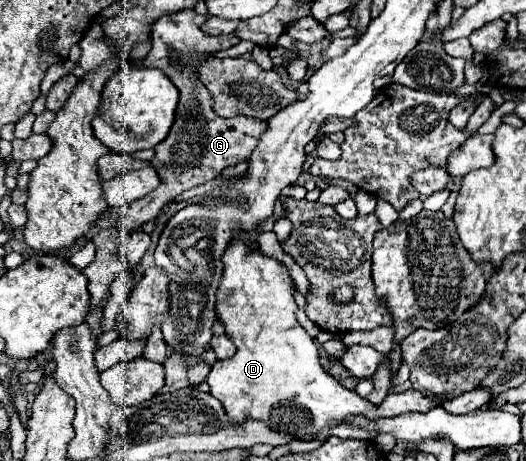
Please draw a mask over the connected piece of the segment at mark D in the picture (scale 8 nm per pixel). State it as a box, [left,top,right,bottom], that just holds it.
[207,240,371,440]

